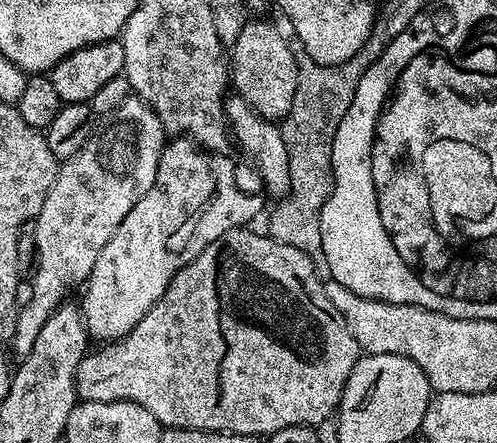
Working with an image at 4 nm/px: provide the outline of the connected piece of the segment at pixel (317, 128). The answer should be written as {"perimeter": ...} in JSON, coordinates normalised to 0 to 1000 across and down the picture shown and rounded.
{"perimeter":[[[757,72],[728,115],[728,138],[710,135],[698,147],[680,149],[644,149],[626,135],[606,138],[590,239],[561,278],[567,314],[592,334],[598,350],[636,348],[636,384],[586,384],[588,431],[553,458],[555,476],[539,492],[535,526],[567,551],[584,551],[606,564],[636,598],[646,623],[664,621],[664,600],[652,600],[656,573],[644,564],[644,519],[636,519],[636,483],[644,483],[644,456],[652,456],[652,438],[660,438],[660,420],[668,420],[668,350],[660,343],[660,321],[668,321],[676,266],[692,257],[692,239],[700,239],[700,221],[708,221],[708,194],[716,194],[716,176],[724,176],[724,158],[732,158],[732,138],[763,142],[767,131],[757,113],[773,117],[775,108],[777,86]]]}

